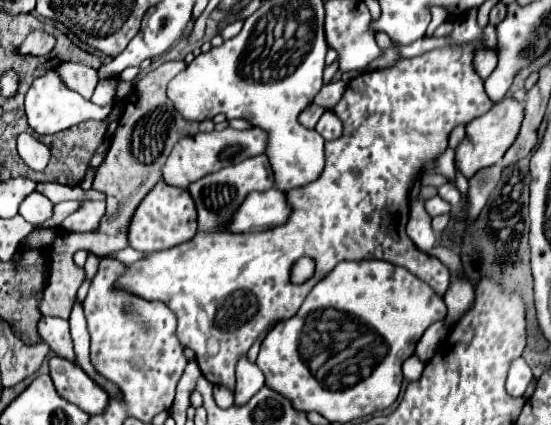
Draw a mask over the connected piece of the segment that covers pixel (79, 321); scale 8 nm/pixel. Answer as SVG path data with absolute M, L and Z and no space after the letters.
M76 302L74 304L74 310L70 314L70 332L72 332L72 340L74 340L74 352L76 352L76 364L98 384L102 384L110 394L118 396L118 388L104 380L102 376L96 374L96 370L92 370L92 364L90 364L90 358L88 358L88 346L90 346L90 336L88 336L88 330L86 330L86 316L82 312L82 306Z

